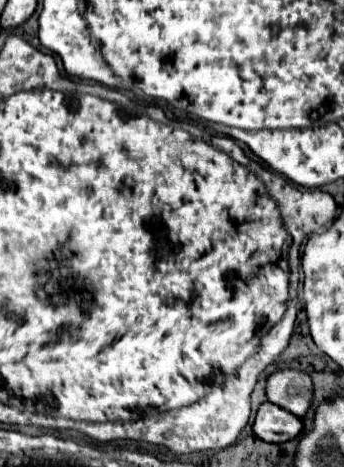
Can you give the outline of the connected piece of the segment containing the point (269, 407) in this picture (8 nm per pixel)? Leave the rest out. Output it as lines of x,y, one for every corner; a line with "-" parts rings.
269,401
261,403
255,421
253,421
253,435
267,443
285,443
295,439
303,431
303,421
289,411
273,405

